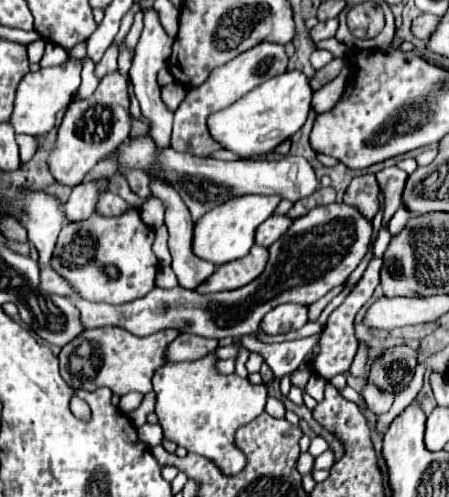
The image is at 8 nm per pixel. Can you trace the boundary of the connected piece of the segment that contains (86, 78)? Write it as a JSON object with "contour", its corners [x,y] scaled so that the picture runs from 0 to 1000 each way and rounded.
{"contour":[[[192,119],[187,123],[187,139],[183,139],[183,179],[178,179],[178,195],[187,199],[187,195],[200,195],[205,191],[205,183],[214,179],[214,171],[218,171],[218,159],[214,159],[214,151],[209,151],[209,127],[200,123],[200,119]]]}

